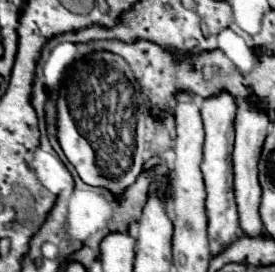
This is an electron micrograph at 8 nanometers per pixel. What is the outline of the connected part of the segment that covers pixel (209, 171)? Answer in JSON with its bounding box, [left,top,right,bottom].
[201,93,239,249]

